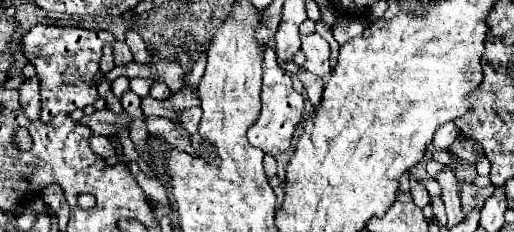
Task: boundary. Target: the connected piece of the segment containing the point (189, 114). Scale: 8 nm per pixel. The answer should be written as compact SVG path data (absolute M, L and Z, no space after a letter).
M192 107L192 109L184 109L180 113L180 125L192 135L192 131L198 127L200 123L200 117L202 117L202 109L200 107Z

